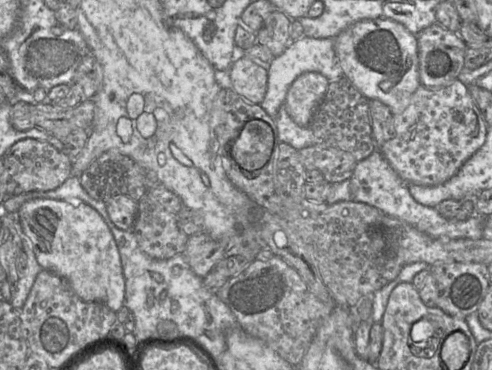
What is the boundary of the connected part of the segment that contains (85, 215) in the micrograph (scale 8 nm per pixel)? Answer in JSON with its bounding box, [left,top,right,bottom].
[16,198,125,313]

